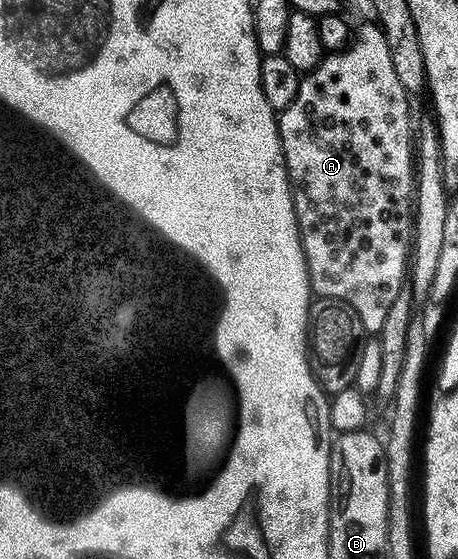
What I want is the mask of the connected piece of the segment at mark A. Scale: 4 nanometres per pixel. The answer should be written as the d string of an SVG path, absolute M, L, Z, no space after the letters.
M377 24L362 25L353 30L352 40L345 49L330 51L322 58L316 68L302 77L296 99L288 103L286 109L277 114L278 134L282 144L282 154L286 160L286 173L290 177L290 188L294 190L294 210L298 234L302 240L304 259L308 267L311 290L319 298L330 297L333 301L344 301L358 312L358 318L367 334L376 335L380 327L384 327L392 303L396 303L396 295L404 288L408 277L408 262L412 254L412 206L414 203L414 183L416 180L416 153L412 148L412 121L410 125L410 101L406 88L396 75L394 53L388 51L388 43L384 39Z

